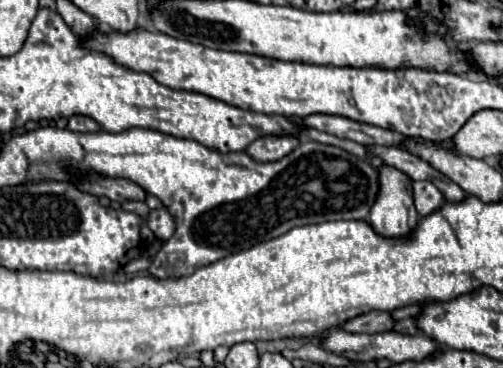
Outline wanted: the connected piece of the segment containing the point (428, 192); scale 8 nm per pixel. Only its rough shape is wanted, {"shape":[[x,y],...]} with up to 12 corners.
{"shape":[[413,182],[419,216],[439,208],[445,196],[431,182]]}

